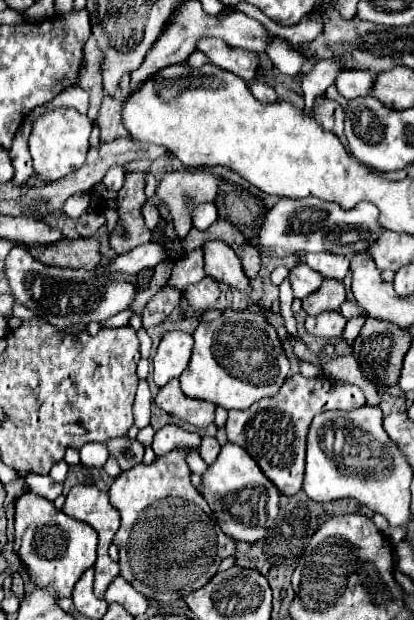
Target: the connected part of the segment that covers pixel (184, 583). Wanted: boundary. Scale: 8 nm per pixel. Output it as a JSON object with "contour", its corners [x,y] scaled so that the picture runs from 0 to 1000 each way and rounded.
{"contour":[[[413,727],[384,737],[370,750],[336,747],[316,753],[316,760],[297,760],[263,789],[268,815],[292,827],[292,850],[273,873],[292,898],[292,927],[360,969],[413,973],[423,966],[442,966],[442,960],[490,947],[519,927],[543,898],[568,895],[568,873],[548,869],[548,863],[529,856],[524,837],[514,834],[495,805],[461,782],[457,766],[461,760],[447,747],[447,734],[437,727]]]}

